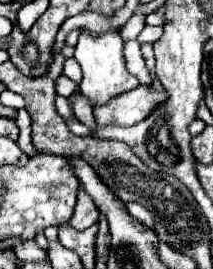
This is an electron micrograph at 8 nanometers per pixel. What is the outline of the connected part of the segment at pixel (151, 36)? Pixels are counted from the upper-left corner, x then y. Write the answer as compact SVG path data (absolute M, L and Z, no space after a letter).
M144 26L144 30L138 34L138 42L156 42L160 40L160 34L162 34L162 26Z

